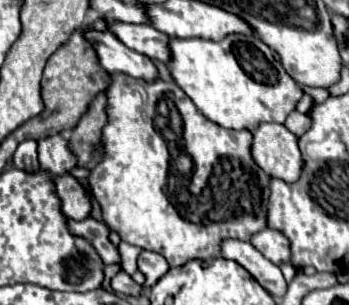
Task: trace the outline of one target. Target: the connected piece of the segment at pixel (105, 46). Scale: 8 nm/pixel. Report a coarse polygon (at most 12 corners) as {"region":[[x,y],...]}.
{"region":[[88,32],[110,74],[156,82],[156,66],[110,32]]}

